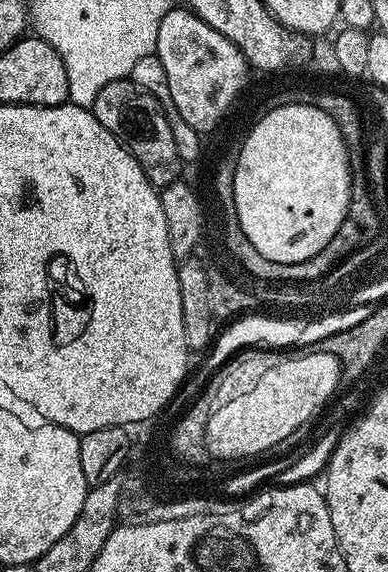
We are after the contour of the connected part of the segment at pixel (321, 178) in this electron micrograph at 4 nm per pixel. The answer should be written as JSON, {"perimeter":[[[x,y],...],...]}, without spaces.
{"perimeter":[[[294,100],[287,106],[273,107],[264,113],[265,114],[261,115],[260,118],[256,120],[255,127],[253,127],[248,134],[245,134],[241,154],[236,162],[232,192],[236,218],[240,222],[240,226],[244,232],[246,232],[246,234],[251,234],[253,248],[257,248],[257,251],[261,252],[261,256],[263,256],[265,260],[280,262],[285,265],[295,265],[298,262],[307,261],[321,252],[321,250],[333,240],[337,228],[341,228],[341,220],[345,220],[347,206],[351,202],[353,172],[351,176],[351,170],[347,167],[347,161],[349,161],[347,145],[343,142],[341,132],[337,128],[335,121],[325,112],[321,112],[321,108],[317,108],[310,101],[300,102],[300,100]]]}

